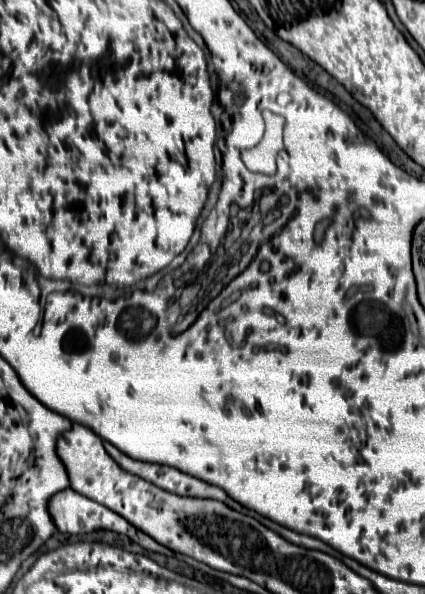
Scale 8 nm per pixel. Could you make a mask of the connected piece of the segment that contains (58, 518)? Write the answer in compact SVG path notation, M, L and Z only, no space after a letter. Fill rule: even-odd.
M66 488L66 490L58 492L58 494L50 500L50 514L52 514L52 520L54 520L54 524L58 526L58 530L64 532L64 534L90 534L90 532L100 530L100 528L102 528L102 530L112 530L112 532L116 532L116 534L126 534L132 542L140 544L140 546L146 548L146 550L180 558L180 554L174 554L174 552L168 550L166 546L162 546L162 544L158 544L156 540L152 540L148 534L144 534L144 532L140 532L138 528L134 528L132 524L128 524L120 514L108 510L106 506L102 506L102 504L98 504L98 502L92 502L90 498L84 498L82 494L74 492L72 488Z

